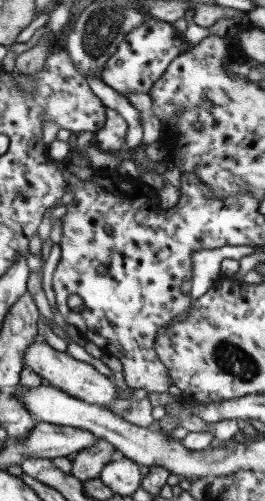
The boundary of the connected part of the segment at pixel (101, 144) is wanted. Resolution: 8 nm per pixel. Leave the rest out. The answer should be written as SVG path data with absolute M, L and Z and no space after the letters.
M112 107L106 108L106 116L106 124L95 132L96 146L104 153L116 155L115 152L122 150L124 146L124 138L128 134L128 123Z

